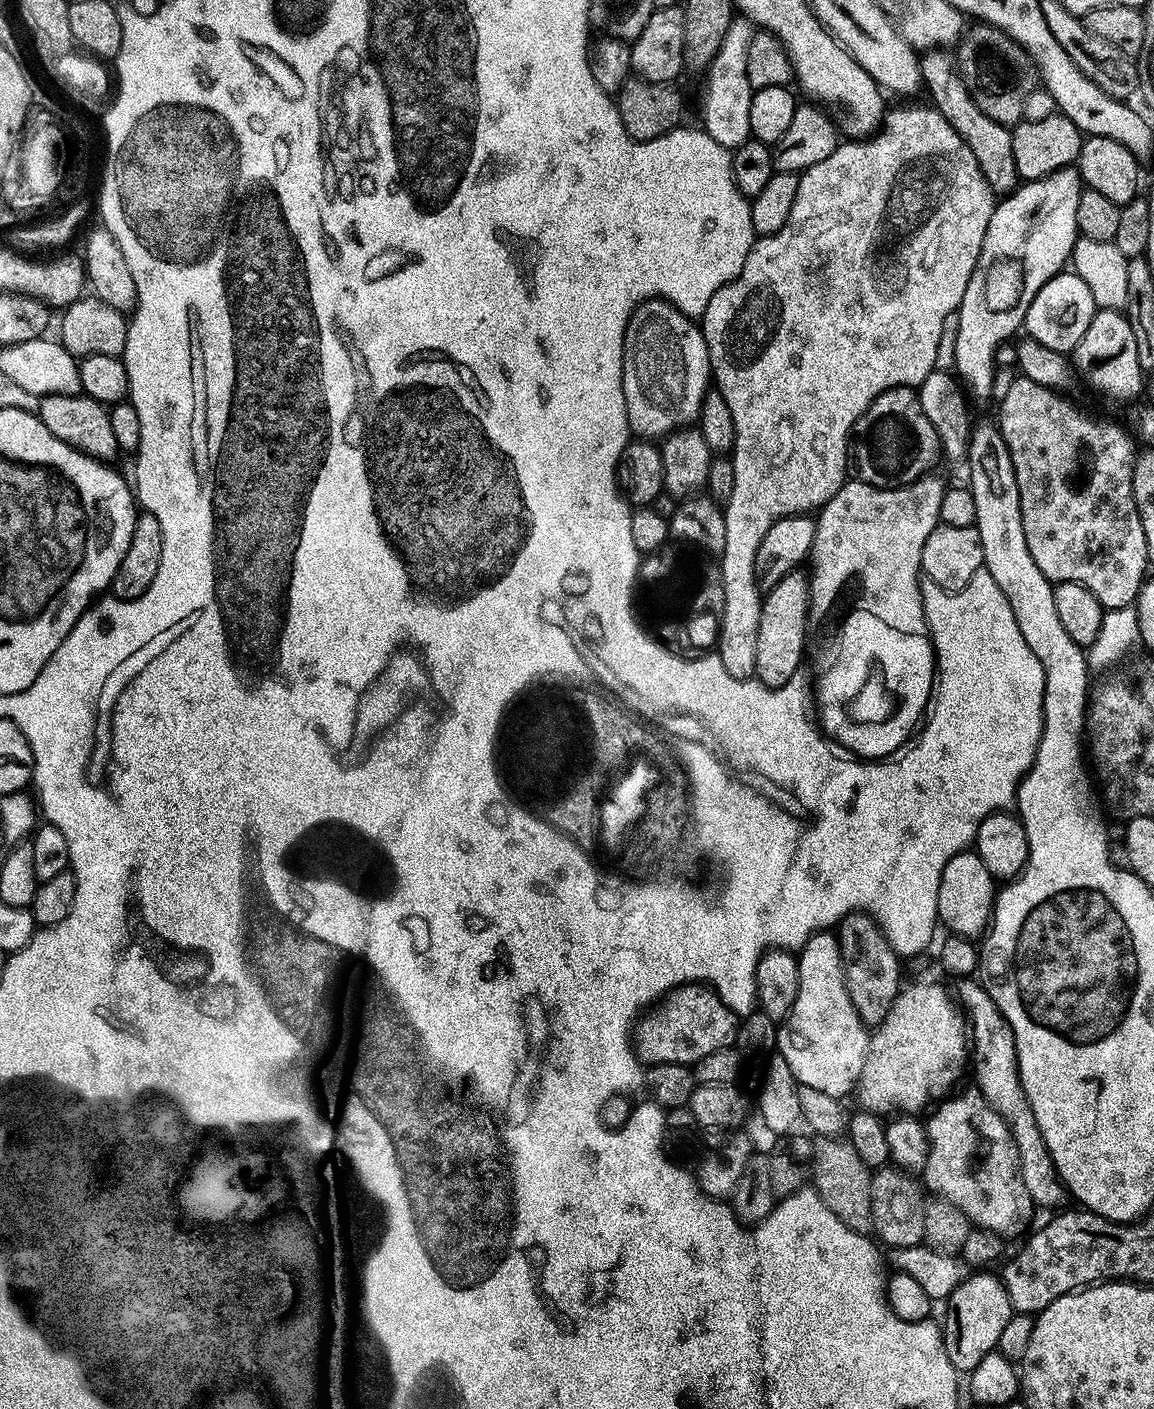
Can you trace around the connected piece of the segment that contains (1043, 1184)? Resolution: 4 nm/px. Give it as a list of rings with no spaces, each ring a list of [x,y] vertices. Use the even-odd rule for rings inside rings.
[[[964,978],[957,984],[960,985],[954,988],[954,992],[958,997],[959,1007],[966,1013],[966,1020],[970,1025],[970,1048],[974,1053],[976,1080],[980,1083],[977,1084],[979,1091],[983,1092],[988,1100],[988,1104],[994,1106],[994,1110],[998,1110],[998,1114],[1008,1123],[1008,1129],[1012,1131],[1012,1137],[1016,1143],[1016,1153],[1020,1155],[1022,1182],[1026,1182],[1026,1190],[1030,1190],[1030,1198],[1032,1199],[1033,1205],[1035,1205],[1036,1208],[1059,1209],[1061,1207],[1059,1204],[1062,1203],[1063,1200],[1066,1200],[1066,1189],[1060,1180],[1060,1176],[1056,1172],[1056,1167],[1050,1158],[1050,1154],[1046,1150],[1044,1139],[1038,1130],[1038,1122],[1034,1118],[1034,1110],[1030,1110],[1030,1102],[1026,1098],[1026,1090],[1020,1081],[1020,1071],[1018,1070],[1018,1062],[1016,1061],[1014,1030],[1010,1026],[1010,1022],[1006,1022],[1002,1010],[998,1010],[994,998],[990,998],[990,994],[985,990],[983,983],[981,983],[979,979]]]

